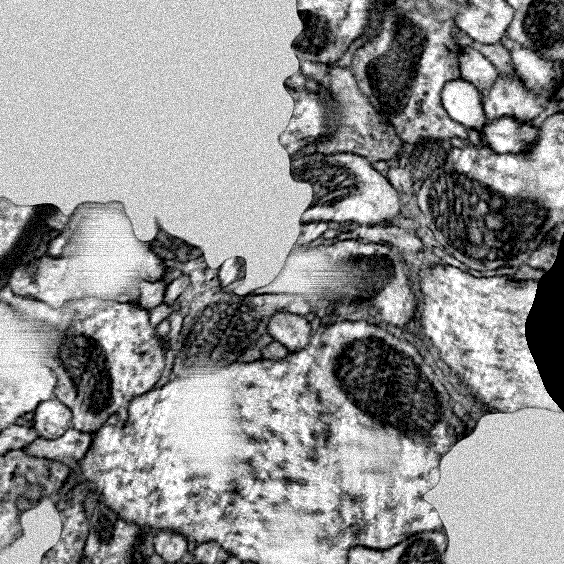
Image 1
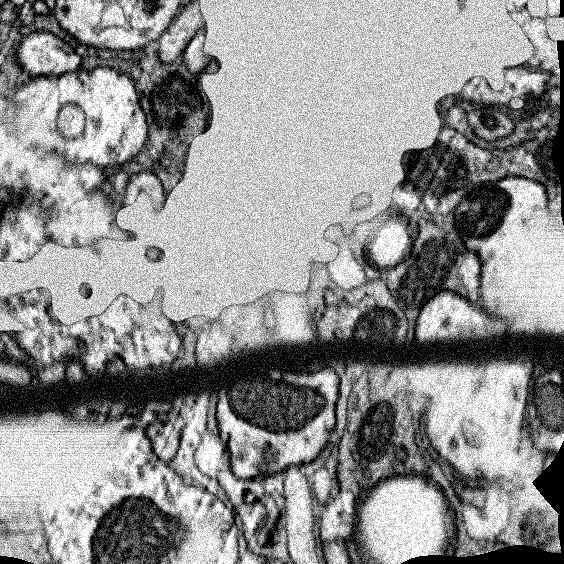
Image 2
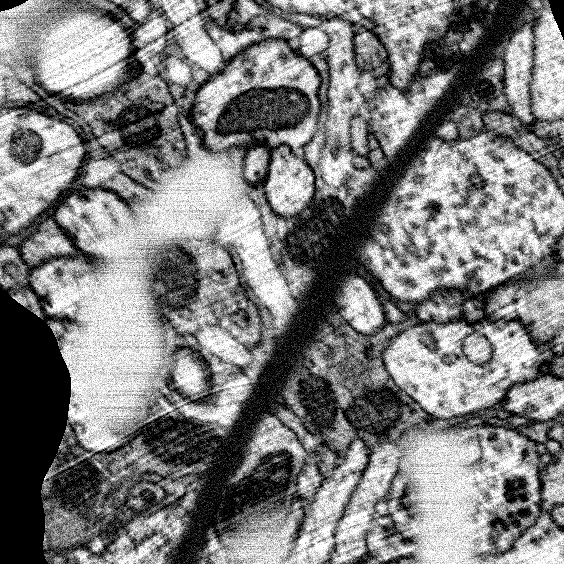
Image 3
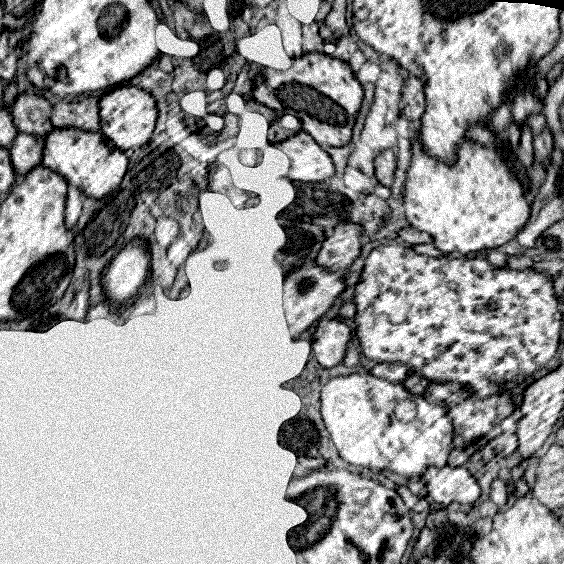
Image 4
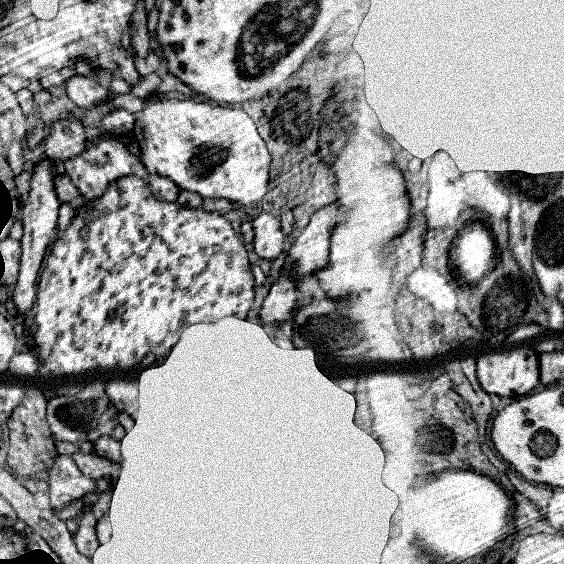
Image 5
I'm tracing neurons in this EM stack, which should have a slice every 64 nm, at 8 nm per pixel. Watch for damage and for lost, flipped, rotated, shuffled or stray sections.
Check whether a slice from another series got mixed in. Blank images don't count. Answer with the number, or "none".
1

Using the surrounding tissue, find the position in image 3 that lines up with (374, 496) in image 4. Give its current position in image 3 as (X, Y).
(477, 444)

